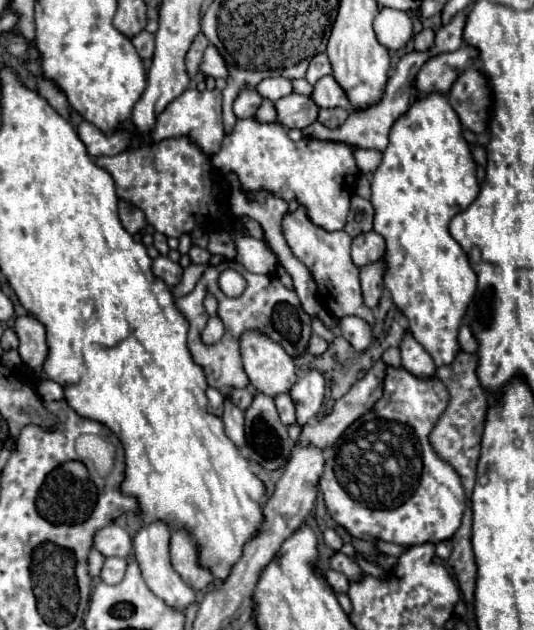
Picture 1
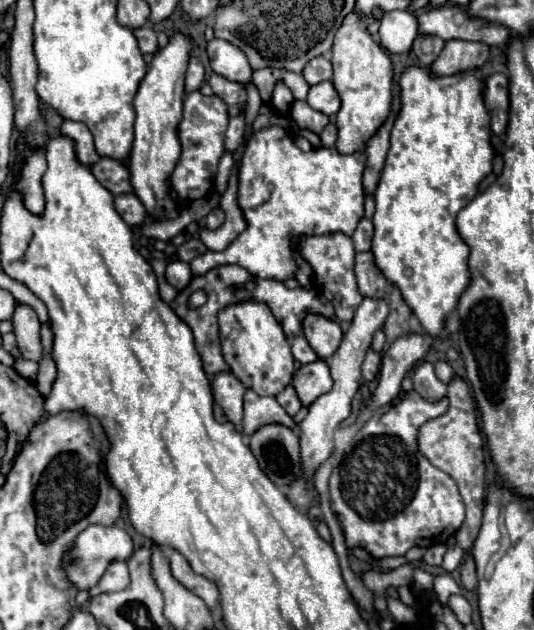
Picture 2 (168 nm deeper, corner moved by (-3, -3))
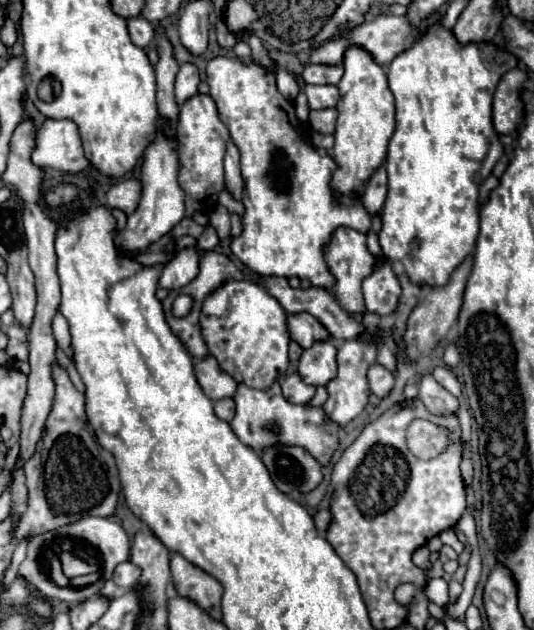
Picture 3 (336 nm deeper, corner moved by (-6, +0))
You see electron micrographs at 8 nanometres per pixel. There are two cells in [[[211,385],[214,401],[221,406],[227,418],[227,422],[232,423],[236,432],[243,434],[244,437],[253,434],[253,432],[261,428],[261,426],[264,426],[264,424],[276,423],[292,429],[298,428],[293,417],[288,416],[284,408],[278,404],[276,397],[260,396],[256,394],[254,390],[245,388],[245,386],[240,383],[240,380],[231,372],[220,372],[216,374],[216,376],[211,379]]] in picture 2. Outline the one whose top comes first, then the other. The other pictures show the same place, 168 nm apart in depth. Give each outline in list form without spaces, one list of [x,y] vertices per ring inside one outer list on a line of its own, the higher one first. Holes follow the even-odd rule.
[[[220,372],[211,379],[215,403],[221,406],[227,422],[243,433],[243,403],[247,388],[231,372]]]
[[[247,389],[243,403],[243,436],[248,437],[264,424],[282,424],[296,429],[293,417],[288,416],[286,411],[273,396],[260,396],[254,390]]]

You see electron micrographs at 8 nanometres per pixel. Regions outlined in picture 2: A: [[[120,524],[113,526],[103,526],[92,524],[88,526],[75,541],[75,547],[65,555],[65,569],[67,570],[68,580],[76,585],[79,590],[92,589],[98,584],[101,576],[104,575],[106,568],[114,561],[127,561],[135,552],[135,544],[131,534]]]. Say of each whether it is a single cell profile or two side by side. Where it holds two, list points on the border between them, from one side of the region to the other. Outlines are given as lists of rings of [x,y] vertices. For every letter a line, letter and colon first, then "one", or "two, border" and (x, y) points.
A: one

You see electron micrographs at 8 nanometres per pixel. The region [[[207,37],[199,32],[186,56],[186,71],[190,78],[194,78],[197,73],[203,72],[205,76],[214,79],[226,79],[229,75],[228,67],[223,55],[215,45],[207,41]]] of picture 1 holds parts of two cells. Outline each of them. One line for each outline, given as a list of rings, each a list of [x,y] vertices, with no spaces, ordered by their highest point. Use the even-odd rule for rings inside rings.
[[[199,32],[199,34],[195,36],[195,39],[187,53],[186,71],[190,78],[194,78],[197,73],[200,73],[200,63],[202,63],[205,48],[210,45],[207,40],[207,37],[205,37],[202,32]]]
[[[210,44],[205,48],[202,63],[200,63],[200,72],[203,72],[205,76],[214,77],[214,79],[228,77],[229,71],[225,59],[215,45]]]

